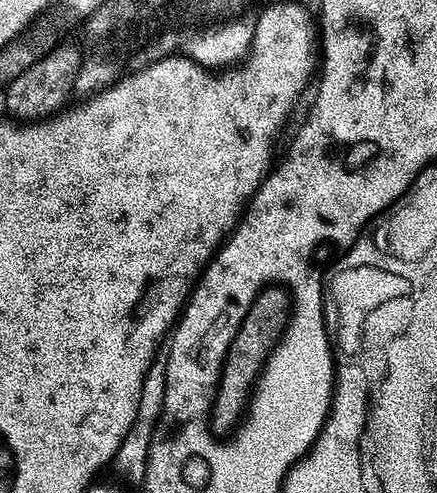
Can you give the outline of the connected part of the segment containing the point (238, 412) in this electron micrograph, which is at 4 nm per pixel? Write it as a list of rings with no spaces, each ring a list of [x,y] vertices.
[[[274,284],[257,293],[247,316],[241,321],[237,335],[231,340],[229,351],[225,353],[225,363],[221,365],[221,378],[217,381],[217,392],[211,403],[211,426],[218,435],[232,435],[246,417],[251,395],[258,385],[265,363],[286,333],[290,319],[291,294],[288,289]]]

